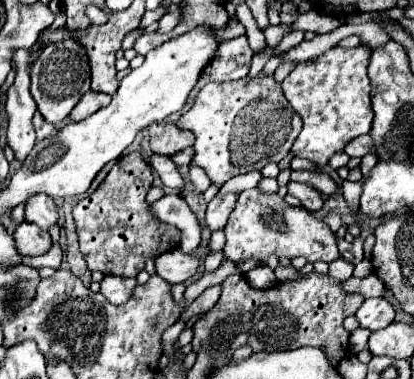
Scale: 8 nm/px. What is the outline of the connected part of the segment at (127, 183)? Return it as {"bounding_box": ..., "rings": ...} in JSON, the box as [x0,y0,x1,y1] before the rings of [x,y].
{"bounding_box":[73,152,179,278],"rings":[[[131,152],[117,160],[103,184],[73,208],[81,254],[85,256],[89,270],[135,278],[143,270],[147,258],[157,258],[159,254],[179,246],[177,228],[157,222],[157,218],[153,220],[153,214],[149,214],[145,196],[151,184],[153,176],[149,164],[139,152]]]}

